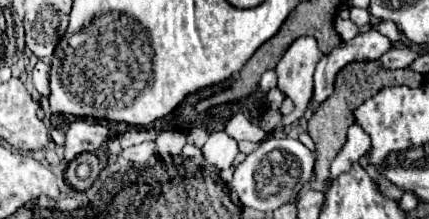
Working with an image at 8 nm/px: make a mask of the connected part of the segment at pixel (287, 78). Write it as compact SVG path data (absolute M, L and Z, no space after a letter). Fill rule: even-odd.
M299 37L277 63L275 71L279 75L279 89L293 99L295 111L289 115L282 115L275 131L284 131L286 127L301 119L307 111L313 99L315 65L321 57L323 53L319 51L317 41L313 37Z

